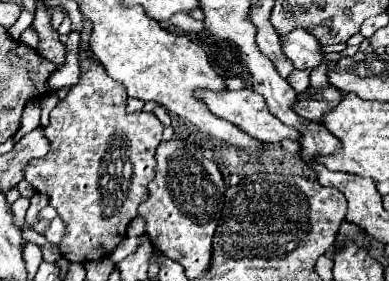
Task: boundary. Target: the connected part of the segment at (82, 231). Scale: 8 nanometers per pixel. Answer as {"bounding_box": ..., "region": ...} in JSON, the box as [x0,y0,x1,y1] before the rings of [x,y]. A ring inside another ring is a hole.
{"bounding_box":[24,18,162,262],"region":[[[84,18],[84,30],[80,40],[80,66],[82,74],[78,84],[74,84],[64,100],[50,112],[50,126],[46,126],[46,138],[52,142],[52,148],[46,156],[28,162],[24,168],[24,178],[36,188],[36,192],[46,194],[50,206],[58,210],[62,220],[66,222],[66,236],[58,244],[62,256],[70,262],[90,262],[104,256],[120,244],[126,236],[128,224],[138,216],[138,206],[146,202],[146,186],[154,180],[156,166],[156,148],[162,140],[162,122],[154,112],[128,112],[126,110],[126,88],[112,80],[102,64],[98,64],[88,54],[90,40],[90,20]]]}

